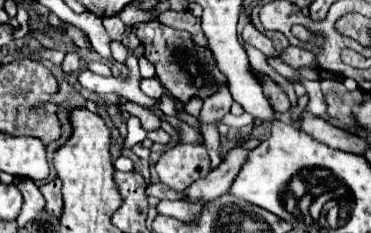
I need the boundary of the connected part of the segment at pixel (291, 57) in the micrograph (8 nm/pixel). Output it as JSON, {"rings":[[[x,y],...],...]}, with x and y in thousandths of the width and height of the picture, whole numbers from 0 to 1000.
{"rings":[[[779,197],[774,215],[763,215],[763,223],[757,223],[757,258],[763,258],[774,283],[795,292],[795,300],[822,292],[822,283],[827,283],[827,292],[844,292],[844,300],[860,300],[849,232],[844,232],[838,215],[822,215],[822,206]]]}

